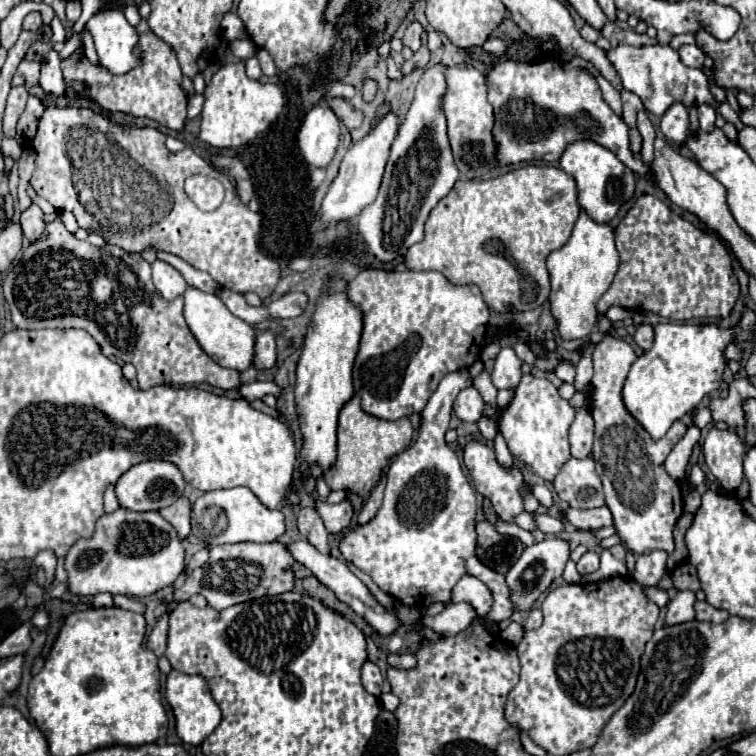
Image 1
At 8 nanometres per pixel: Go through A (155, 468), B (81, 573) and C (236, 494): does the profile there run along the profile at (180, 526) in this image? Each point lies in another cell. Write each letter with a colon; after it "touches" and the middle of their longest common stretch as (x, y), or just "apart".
A: touches (171, 504)
B: touches (171, 525)
C: touches (190, 518)

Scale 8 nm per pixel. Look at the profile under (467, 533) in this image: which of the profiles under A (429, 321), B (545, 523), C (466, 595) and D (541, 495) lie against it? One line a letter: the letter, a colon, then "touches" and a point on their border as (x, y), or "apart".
A: touches (439, 383)
B: apart
C: touches (454, 585)
D: apart

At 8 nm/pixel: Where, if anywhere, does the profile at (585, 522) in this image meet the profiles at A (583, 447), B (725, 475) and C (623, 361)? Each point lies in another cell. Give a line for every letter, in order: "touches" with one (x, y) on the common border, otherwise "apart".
A: apart
B: apart
C: touches (610, 512)

